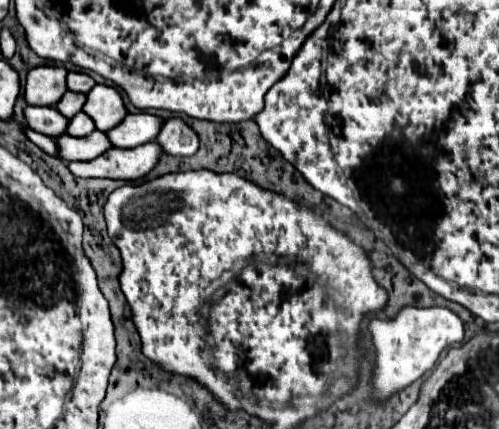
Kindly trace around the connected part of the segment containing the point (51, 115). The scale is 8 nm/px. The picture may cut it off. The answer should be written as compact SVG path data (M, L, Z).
M26 107L24 109L24 117L26 117L26 123L30 129L38 131L38 133L44 133L44 135L50 135L50 137L58 137L62 133L66 133L66 127L68 127L68 119L62 117L58 113L56 107Z

